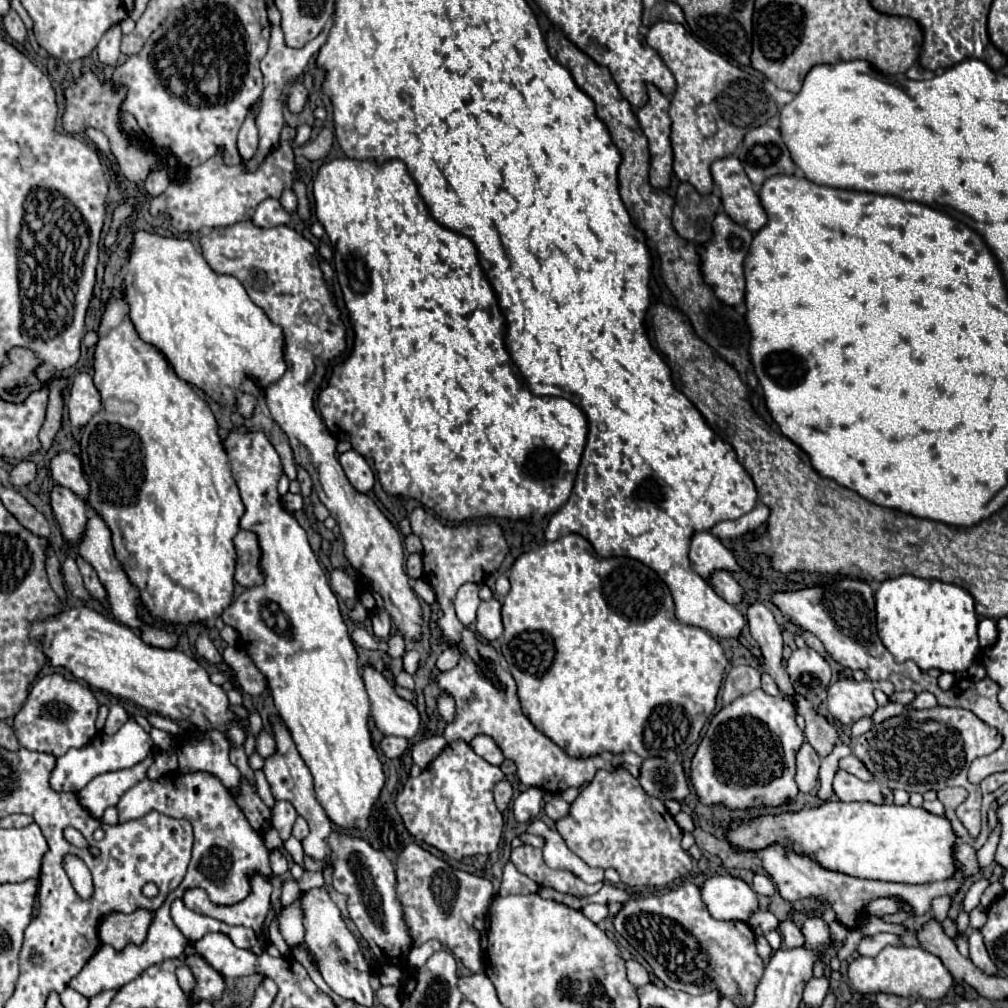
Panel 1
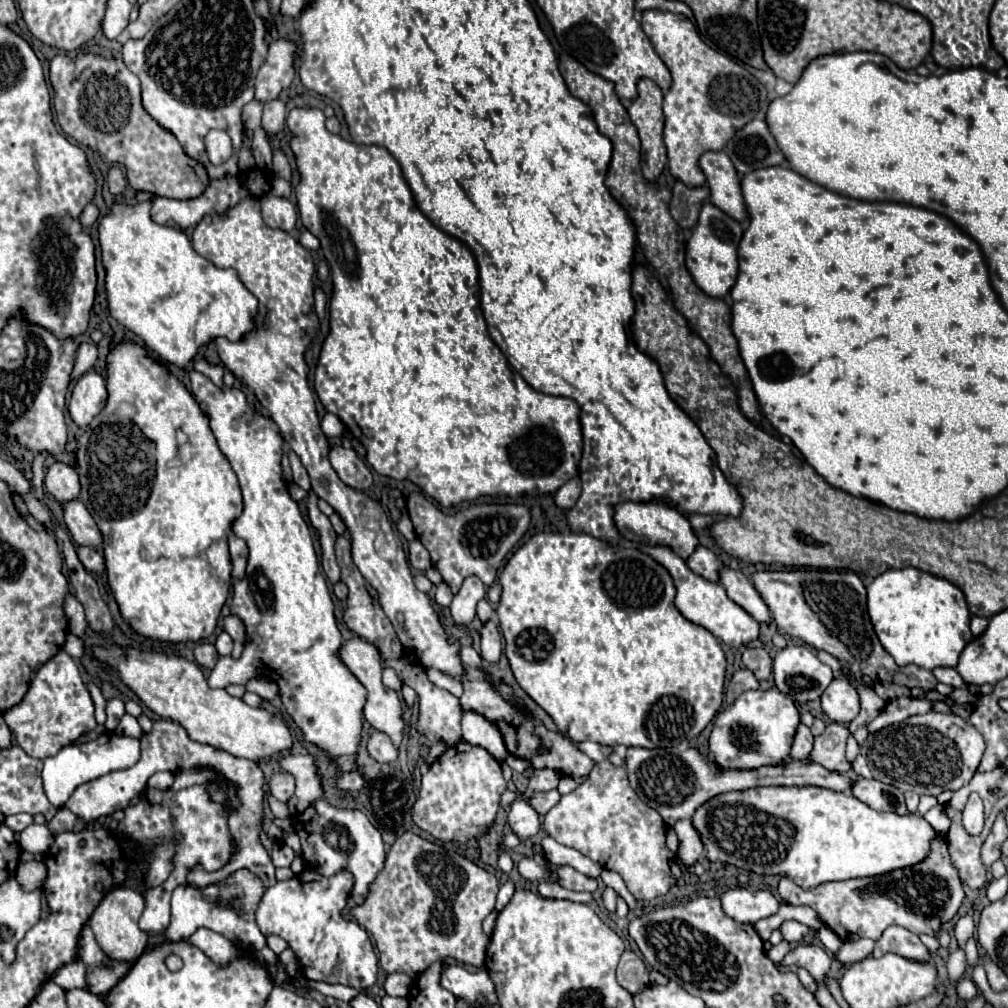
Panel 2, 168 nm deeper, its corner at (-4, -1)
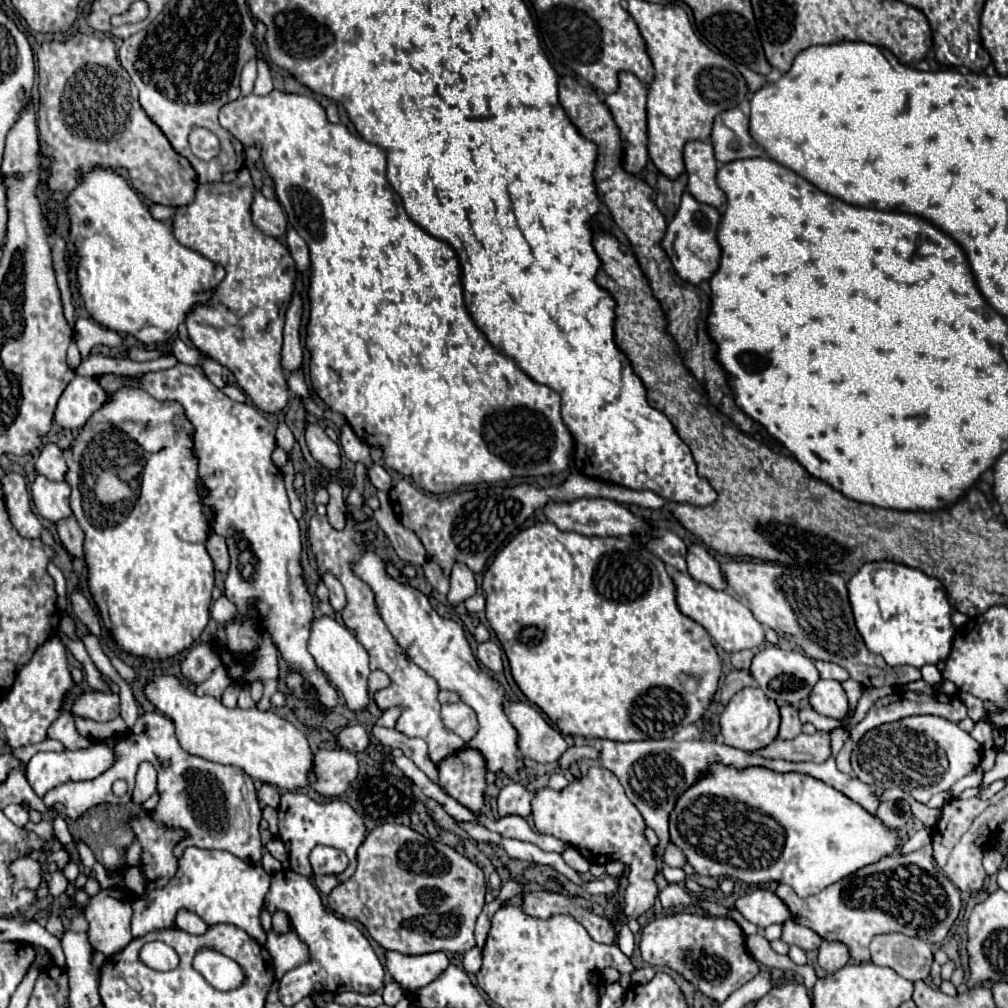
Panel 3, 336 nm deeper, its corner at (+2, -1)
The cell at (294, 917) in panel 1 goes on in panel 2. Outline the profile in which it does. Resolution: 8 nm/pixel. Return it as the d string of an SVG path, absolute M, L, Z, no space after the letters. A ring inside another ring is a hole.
M304 870L302 874L276 882L268 888L256 910L256 922L264 936L278 934L290 944L308 980L324 980L328 984L342 982L352 988L372 988L380 970L374 946L368 932L354 920L346 918L344 904L344 870L330 878Z

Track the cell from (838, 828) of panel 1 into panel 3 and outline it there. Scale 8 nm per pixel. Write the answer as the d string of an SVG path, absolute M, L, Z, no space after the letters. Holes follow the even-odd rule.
M712 766L710 774L700 778L676 802L670 814L670 838L688 858L688 864L702 876L730 876L748 884L784 882L796 890L800 898L818 894L826 886L842 880L856 870L876 864L900 846L896 830L866 812L832 786L796 772L778 774L768 768L736 770L730 766Z

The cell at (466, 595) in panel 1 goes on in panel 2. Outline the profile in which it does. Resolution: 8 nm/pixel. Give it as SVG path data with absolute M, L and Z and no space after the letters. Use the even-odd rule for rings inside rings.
M468 576L450 604L454 622L456 624L470 624L476 616L476 604L484 596L486 596L486 586L476 576Z

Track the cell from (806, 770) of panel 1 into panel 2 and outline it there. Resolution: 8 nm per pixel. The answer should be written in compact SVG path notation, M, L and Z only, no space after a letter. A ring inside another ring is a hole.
M800 722L798 730L796 730L796 734L794 734L794 742L792 742L790 756L800 756L800 760L808 758L808 752L812 750L812 740L814 740L814 736L812 736L810 728Z

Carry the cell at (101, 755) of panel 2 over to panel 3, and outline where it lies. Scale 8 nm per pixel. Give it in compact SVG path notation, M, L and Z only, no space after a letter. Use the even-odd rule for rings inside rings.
M94 742L90 744L90 748L82 748L82 750L64 750L64 752L38 752L32 756L32 760L28 762L26 770L28 770L28 782L32 786L32 790L44 798L44 794L64 782L80 782L80 780L92 780L96 776L100 776L102 772L106 772L116 760L116 748L114 744L106 744L106 742Z

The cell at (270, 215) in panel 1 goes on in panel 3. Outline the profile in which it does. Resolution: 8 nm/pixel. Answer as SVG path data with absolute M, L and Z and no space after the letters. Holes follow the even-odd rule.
M256 192L252 202L252 222L268 236L280 238L286 234L286 214L278 200L268 200L260 192Z

